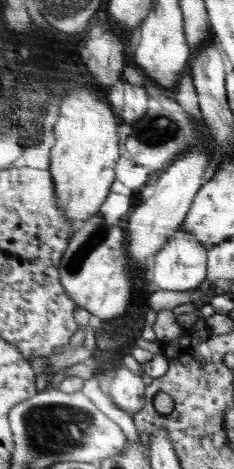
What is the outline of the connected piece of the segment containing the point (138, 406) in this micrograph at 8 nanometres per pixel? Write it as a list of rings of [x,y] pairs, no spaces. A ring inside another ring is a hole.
[[[126,367],[116,371],[116,376],[108,388],[108,395],[114,400],[114,404],[123,409],[124,412],[133,416],[145,408],[144,404],[144,382],[140,376],[132,374]]]

